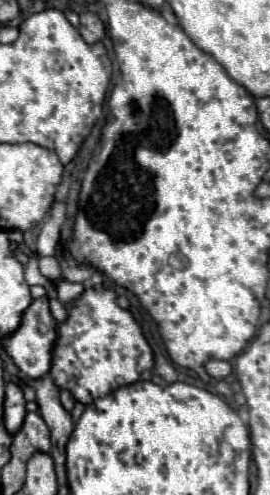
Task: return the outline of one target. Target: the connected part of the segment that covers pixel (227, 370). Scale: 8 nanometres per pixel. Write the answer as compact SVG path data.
M208 361L206 371L214 379L226 379L232 373L232 367L228 361Z

